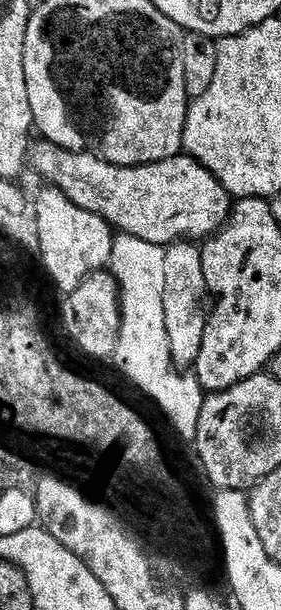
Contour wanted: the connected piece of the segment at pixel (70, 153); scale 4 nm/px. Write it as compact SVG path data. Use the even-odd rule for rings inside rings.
M52 142L34 143L31 148L31 168L45 179L46 185L57 188L75 206L94 212L111 226L116 226L126 236L137 236L152 244L168 246L174 242L201 242L225 225L231 215L229 192L199 161L188 154L172 156L154 164L139 164L120 168L116 162L109 164L100 155L84 150L59 148Z

